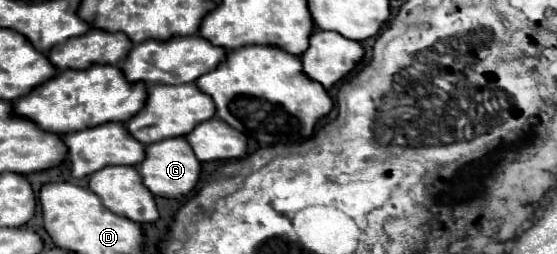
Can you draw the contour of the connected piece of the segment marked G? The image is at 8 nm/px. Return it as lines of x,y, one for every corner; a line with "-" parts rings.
172,137
172,139
158,141
158,143
150,143
144,147
144,153
146,157
142,163
136,165
136,171
140,173
144,187
152,195
182,197
194,189
198,175
200,175
200,163
184,137

